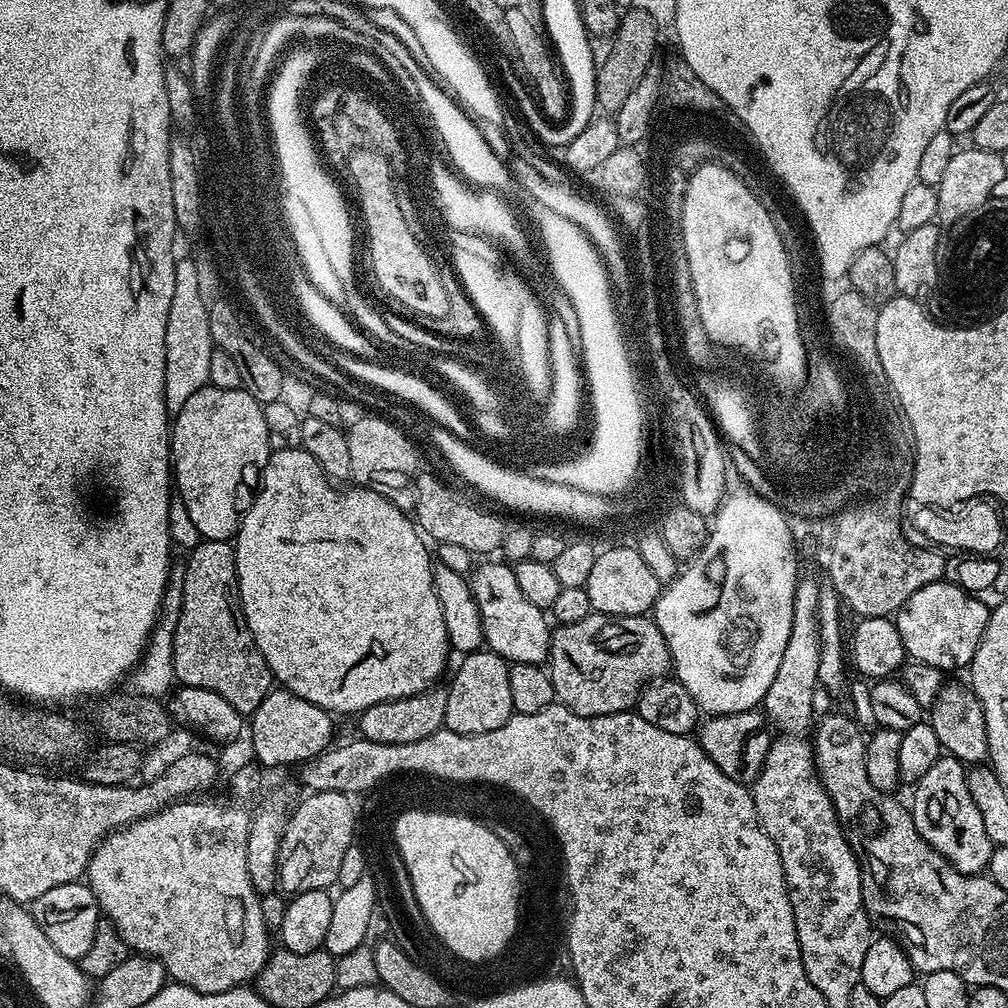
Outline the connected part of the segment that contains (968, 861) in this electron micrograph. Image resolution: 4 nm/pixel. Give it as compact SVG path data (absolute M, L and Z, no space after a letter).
M942 754L934 766L915 784L910 803L912 821L918 834L931 848L938 850L954 870L967 876L975 876L987 869L994 845L982 826L982 814L974 806L974 798L968 785L969 769L961 760Z

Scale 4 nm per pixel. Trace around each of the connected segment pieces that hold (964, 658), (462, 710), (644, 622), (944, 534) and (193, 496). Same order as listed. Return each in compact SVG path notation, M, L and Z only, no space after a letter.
M943 579L915 590L895 612L894 619L898 634L902 634L904 651L915 663L949 670L971 665L989 615L990 610L978 598Z
M481 650L469 652L456 668L452 676L452 685L447 685L446 718L444 727L454 734L486 734L498 730L514 715L510 702L509 661L503 660L497 652Z
M593 612L582 618L582 622L561 624L552 632L552 650L546 664L559 703L579 716L605 716L635 709L641 692L672 668L672 655L662 630L651 615L603 616L600 612Z
M984 498L963 500L942 508L932 508L928 504L913 507L912 525L907 525L906 532L922 548L931 548L933 552L945 554L963 554L978 556L997 551L1004 528L1000 525L997 505Z
M205 386L190 394L186 406L175 413L170 443L174 488L198 534L206 540L231 541L252 505L254 489L261 483L270 455L260 401L245 387L222 390Z

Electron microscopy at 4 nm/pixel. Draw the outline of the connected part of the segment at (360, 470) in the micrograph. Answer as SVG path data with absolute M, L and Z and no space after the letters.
M391 419L362 420L355 424L352 430L350 442L350 470L351 479L357 485L374 488L377 490L389 490L388 488L404 488L413 483L417 475L416 467L420 464L420 456L412 445L412 440L403 432L399 423Z

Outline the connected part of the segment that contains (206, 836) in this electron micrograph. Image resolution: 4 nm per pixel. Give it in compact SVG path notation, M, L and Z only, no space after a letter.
M177 802L152 816L136 820L127 828L118 828L99 844L88 860L86 883L96 895L100 903L101 913L107 923L116 929L133 953L142 956L157 956L166 969L169 977L177 984L185 984L188 988L198 990L202 994L218 994L231 988L239 988L255 981L270 955L268 935L270 929L264 921L264 906L261 897L250 882L250 874L246 866L246 842L250 827L250 812L240 804L192 804L196 802Z

